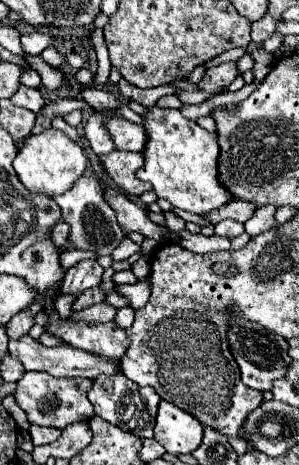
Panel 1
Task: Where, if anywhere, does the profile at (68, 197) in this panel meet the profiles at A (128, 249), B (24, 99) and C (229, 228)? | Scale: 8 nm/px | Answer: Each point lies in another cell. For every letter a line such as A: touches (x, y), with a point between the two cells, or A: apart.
A: touches (118, 245)
B: apart
C: apart

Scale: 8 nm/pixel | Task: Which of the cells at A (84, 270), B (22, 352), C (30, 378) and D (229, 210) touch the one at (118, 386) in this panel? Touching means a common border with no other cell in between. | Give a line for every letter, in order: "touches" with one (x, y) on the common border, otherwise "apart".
A: apart
B: touches (106, 375)
C: touches (89, 399)
D: apart

